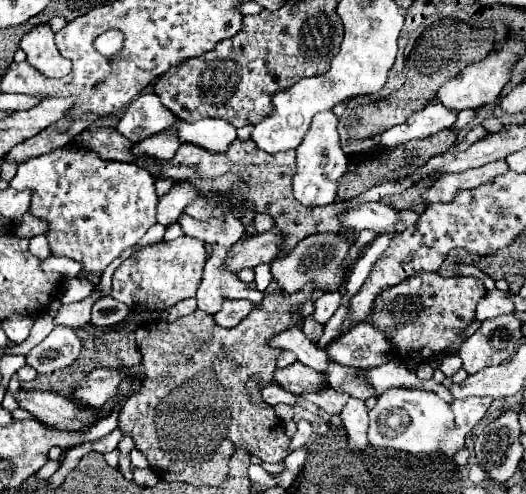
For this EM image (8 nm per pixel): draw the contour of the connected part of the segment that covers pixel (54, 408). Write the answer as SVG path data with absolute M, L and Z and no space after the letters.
M18 390L16 402L22 410L30 412L36 420L44 422L50 428L78 432L88 430L98 422L98 414L90 408L80 408L76 402L56 394L56 392L40 392L40 390Z

